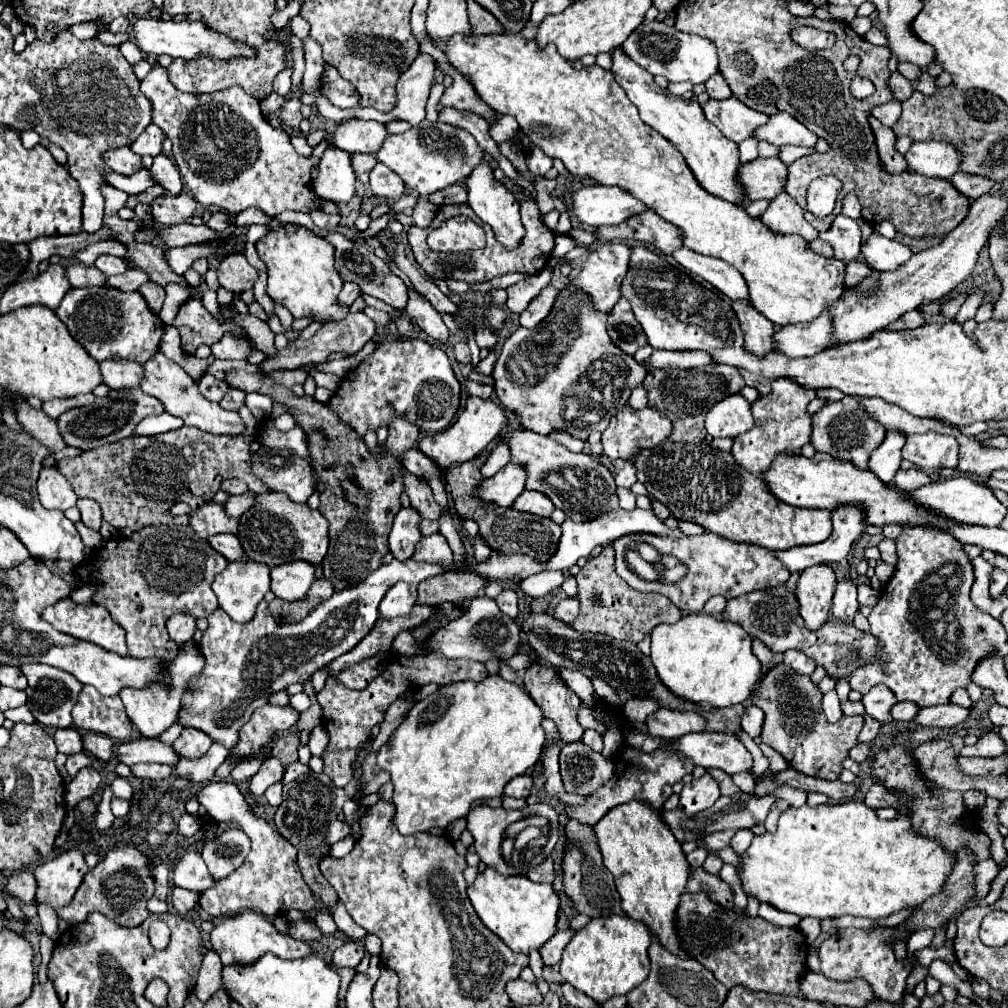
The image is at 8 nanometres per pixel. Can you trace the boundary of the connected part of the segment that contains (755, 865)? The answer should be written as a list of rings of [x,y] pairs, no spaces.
[[[842,802],[822,806],[788,808],[778,818],[776,832],[764,832],[752,838],[746,854],[740,854],[738,876],[746,896],[766,902],[782,912],[800,918],[838,918],[844,914],[884,918],[904,908],[920,906],[924,900],[942,890],[954,866],[954,856],[944,850],[936,840],[912,832],[910,820],[880,820],[864,802]]]

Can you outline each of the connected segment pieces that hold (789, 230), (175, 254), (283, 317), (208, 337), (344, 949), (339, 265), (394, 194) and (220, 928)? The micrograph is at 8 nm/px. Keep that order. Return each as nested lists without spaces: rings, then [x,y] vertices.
[[[780,192],[780,196],[770,202],[762,214],[762,222],[776,234],[800,234],[808,242],[818,238],[818,230],[804,220],[804,210],[786,192]]]
[[[200,244],[200,246],[184,246],[184,248],[168,248],[166,250],[166,260],[168,266],[172,268],[172,272],[176,274],[184,274],[192,262],[200,256],[210,256],[216,250],[214,244]]]
[[[274,304],[274,314],[280,318],[280,322],[282,322],[282,326],[284,326],[286,330],[292,330],[292,322],[294,322],[294,318],[292,318],[292,314],[290,314],[284,306]]]
[[[194,298],[186,300],[180,306],[178,316],[172,324],[178,328],[182,336],[182,348],[186,354],[194,354],[200,344],[216,344],[224,334],[232,330],[232,324],[212,318],[208,310],[202,306],[202,302]]]
[[[350,940],[350,942],[342,944],[340,948],[336,948],[332,962],[334,962],[338,968],[344,968],[344,966],[354,968],[354,966],[358,966],[358,964],[360,964],[360,960],[364,958],[364,954],[366,954],[364,946],[362,946],[360,942]]]
[[[332,232],[332,234],[328,234],[326,238],[328,238],[328,242],[332,242],[332,244],[336,246],[336,270],[340,270],[340,274],[342,274],[340,278],[342,278],[342,280],[350,280],[350,282],[354,282],[354,284],[360,286],[360,292],[370,294],[370,296],[374,296],[374,298],[378,298],[378,300],[384,300],[386,304],[390,304],[390,306],[394,306],[394,308],[398,308],[398,310],[404,310],[404,304],[408,302],[408,290],[406,290],[404,282],[402,282],[398,276],[394,276],[380,258],[376,258],[376,256],[374,256],[368,248],[364,248],[364,246],[362,246],[362,254],[358,254],[358,252],[356,252],[358,246],[356,246],[354,242],[346,240],[346,238],[344,238],[342,234],[338,234],[338,232]]]
[[[376,164],[370,172],[370,190],[374,196],[398,200],[404,194],[404,182],[384,164]]]
[[[252,910],[224,918],[220,924],[216,924],[216,928],[210,934],[210,948],[214,952],[218,952],[224,966],[236,964],[236,962],[238,964],[252,964],[254,960],[258,960],[266,952],[272,952],[278,958],[302,958],[302,956],[312,954],[308,942],[294,940],[294,938],[278,932],[270,918],[266,918],[258,912],[252,912]]]

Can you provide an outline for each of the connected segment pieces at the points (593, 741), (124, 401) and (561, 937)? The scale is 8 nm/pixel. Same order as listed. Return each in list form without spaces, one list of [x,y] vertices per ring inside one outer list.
[[[584,730],[584,736],[582,736],[582,742],[586,746],[590,746],[594,752],[602,752],[602,736],[596,732],[596,730]]]
[[[120,388],[120,390],[112,390],[104,398],[96,398],[96,402],[90,406],[64,412],[58,418],[58,428],[68,446],[78,448],[78,450],[92,450],[92,448],[112,444],[112,442],[132,436],[140,420],[152,414],[162,414],[162,412],[164,412],[164,406],[160,404],[160,400],[144,394],[140,388]]]
[[[560,930],[556,932],[548,944],[544,944],[544,948],[540,948],[540,956],[542,956],[542,962],[544,966],[556,966],[560,962],[560,956],[562,956],[562,950],[564,946],[570,942],[570,938],[574,936],[572,930]]]

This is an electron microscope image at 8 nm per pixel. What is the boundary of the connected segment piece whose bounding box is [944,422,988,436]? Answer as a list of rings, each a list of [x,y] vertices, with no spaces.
[[[944,422],[944,424],[948,424],[948,426],[952,426],[952,428],[956,428],[956,430],[964,432],[964,434],[968,434],[968,436],[978,436],[978,434],[984,434],[988,430],[986,422],[976,422],[976,424],[970,424],[970,426],[956,426],[952,422]]]

